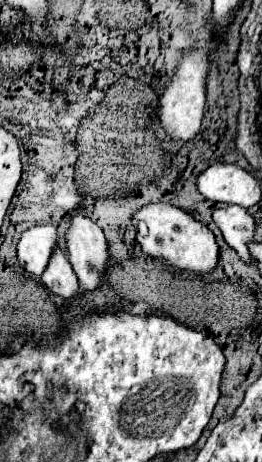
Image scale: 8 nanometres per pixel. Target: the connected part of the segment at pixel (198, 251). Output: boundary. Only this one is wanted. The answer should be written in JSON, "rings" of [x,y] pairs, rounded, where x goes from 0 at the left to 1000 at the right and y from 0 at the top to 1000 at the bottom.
{"rings":[[[569,439],[546,444],[508,474],[546,474],[561,483],[561,513],[523,504],[523,522],[553,548],[576,543],[622,543],[630,561],[653,565],[660,578],[698,582],[698,587],[737,587],[737,591],[798,591],[828,574],[836,556],[836,535],[821,526],[821,509],[744,470],[653,439]]]}

